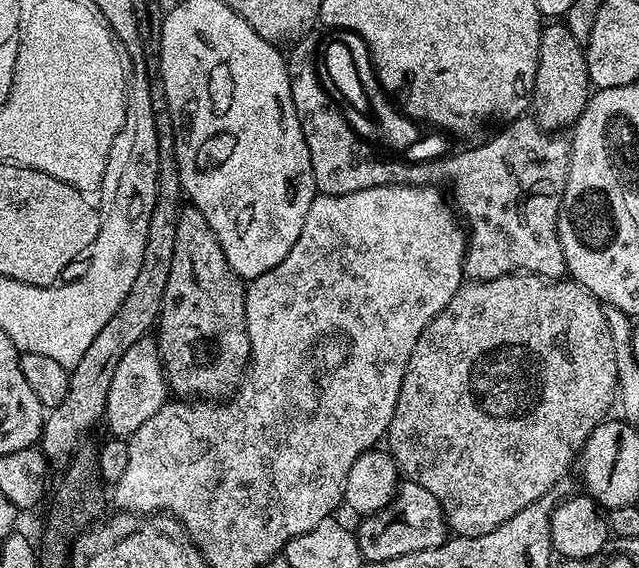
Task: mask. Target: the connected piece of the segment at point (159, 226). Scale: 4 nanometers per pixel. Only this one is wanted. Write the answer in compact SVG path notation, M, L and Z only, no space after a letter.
M164 95L156 98L153 106L152 114L155 120L156 138L159 146L159 179L156 181L156 197L154 210L151 211L150 226L147 231L147 242L143 251L142 266L139 267L137 278L134 280L134 285L130 288L123 303L119 305L119 310L111 315L111 320L99 331L94 342L90 347L87 347L86 354L79 359L76 367L70 370L68 389L66 398L59 407L51 409L45 418L44 427L41 429L41 439L39 448L44 454L46 460L50 462L61 461L60 463L70 460L73 454L77 451L81 439L79 433L89 430L97 421L105 414L105 407L107 401L107 392L111 387L112 376L115 375L115 370L119 367L120 359L123 359L123 354L131 347L132 343L138 342L143 336L146 336L155 326L157 318L160 317L163 291L166 290L168 276L171 273L172 256L175 255L175 234L178 226L178 211L183 204L184 189L182 181L179 179L179 169L177 156L175 155L175 139L174 139L174 124L171 118L171 109L167 104L167 99Z

